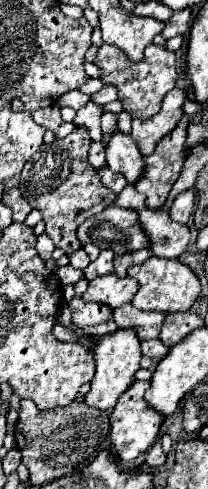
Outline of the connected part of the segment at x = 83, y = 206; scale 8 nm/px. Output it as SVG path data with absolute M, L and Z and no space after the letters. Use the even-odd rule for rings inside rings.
M76 126L72 134L52 144L42 144L42 148L26 162L20 178L20 192L32 208L38 208L46 222L46 234L52 238L56 248L62 248L66 254L72 254L82 248L76 238L76 228L82 220L102 212L104 208L116 202L116 194L102 186L98 172L94 172L88 162L90 148L88 128Z

